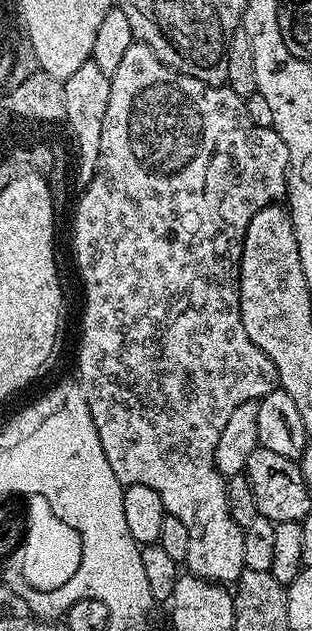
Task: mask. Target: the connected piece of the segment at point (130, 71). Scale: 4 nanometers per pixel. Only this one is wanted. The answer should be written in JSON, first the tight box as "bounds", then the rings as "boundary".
{"bounds":[73,41,289,585],"boundary":[[[134,41],[131,49],[127,49],[127,54],[123,56],[119,69],[115,69],[115,73],[109,77],[109,84],[111,85],[111,97],[107,97],[107,113],[103,117],[103,133],[99,141],[97,168],[93,174],[93,180],[82,190],[85,192],[82,193],[81,200],[77,203],[77,216],[73,219],[73,247],[77,250],[77,267],[81,270],[81,283],[85,286],[85,308],[81,311],[81,344],[77,347],[77,371],[81,374],[79,376],[81,395],[83,396],[84,405],[95,421],[95,433],[99,433],[99,445],[103,445],[103,453],[107,453],[107,462],[111,464],[111,469],[115,472],[115,477],[119,482],[125,487],[147,485],[150,489],[155,489],[155,493],[159,493],[159,497],[163,497],[166,512],[179,517],[179,521],[183,521],[183,526],[186,527],[191,541],[191,549],[187,549],[187,557],[184,562],[188,574],[197,575],[200,579],[206,579],[212,583],[233,585],[236,584],[242,571],[246,570],[243,561],[243,529],[231,517],[231,509],[227,509],[227,479],[226,476],[217,472],[213,454],[215,453],[215,445],[219,445],[219,433],[223,433],[223,425],[227,425],[231,413],[235,413],[235,409],[239,409],[239,405],[261,400],[265,395],[279,387],[277,370],[271,361],[271,357],[267,357],[267,353],[263,353],[263,349],[259,349],[259,345],[252,343],[247,337],[247,329],[243,329],[243,321],[239,313],[239,271],[241,269],[241,258],[243,257],[243,241],[247,233],[247,225],[251,225],[251,217],[255,217],[255,213],[259,213],[259,209],[286,198],[289,186],[287,145],[283,145],[283,137],[279,137],[279,133],[273,130],[272,127],[260,127],[255,125],[255,121],[251,121],[251,117],[247,117],[245,99],[236,95],[230,87],[227,85],[212,87],[195,77],[187,77],[183,73],[173,71],[167,65],[163,65],[163,61],[159,61],[159,57],[155,57],[155,53],[151,53],[151,49],[142,43]]]}

